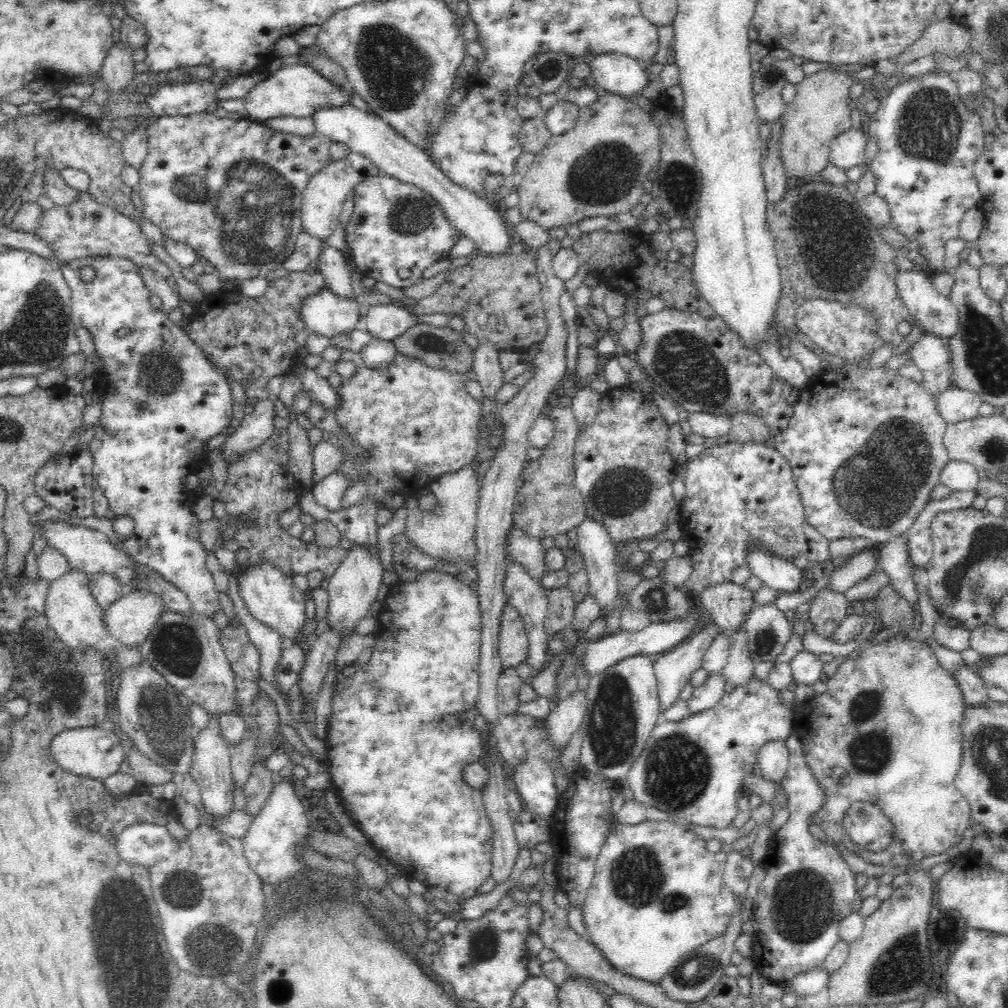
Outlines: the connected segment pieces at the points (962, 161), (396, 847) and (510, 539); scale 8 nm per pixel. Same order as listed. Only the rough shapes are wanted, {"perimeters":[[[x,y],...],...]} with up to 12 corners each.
{"perimeters":[[[955,79],[902,81],[869,118],[888,226],[934,272],[979,206],[982,117]],[[418,572],[340,677],[332,787],[407,879],[491,876],[478,593]],[[514,524],[506,534],[504,555],[532,578],[547,572],[544,547]]]}

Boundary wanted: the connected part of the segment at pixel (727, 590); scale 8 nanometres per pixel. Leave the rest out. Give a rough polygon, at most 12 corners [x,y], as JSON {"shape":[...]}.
{"shape":[[730,581],[708,586],[697,604],[725,633],[752,610],[753,592]]}

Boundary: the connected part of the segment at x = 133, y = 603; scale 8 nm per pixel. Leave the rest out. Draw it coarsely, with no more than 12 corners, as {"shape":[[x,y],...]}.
{"shape":[[138,589],[103,616],[114,640],[141,646],[166,611]]}

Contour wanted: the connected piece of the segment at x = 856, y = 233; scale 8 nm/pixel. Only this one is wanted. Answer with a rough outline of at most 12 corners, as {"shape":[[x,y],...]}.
{"shape":[[812,176],[767,203],[781,270],[775,322],[816,298],[858,304],[881,345],[924,331],[898,294],[900,250],[851,187]]}

